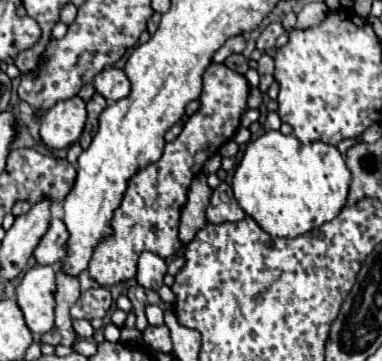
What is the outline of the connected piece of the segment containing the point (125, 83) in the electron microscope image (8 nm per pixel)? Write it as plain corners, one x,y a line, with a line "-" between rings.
107,66
105,70
101,70
95,80
93,80
95,90
107,98
107,102
117,102
121,98
127,98
131,84
125,76
125,72
121,68
115,66

